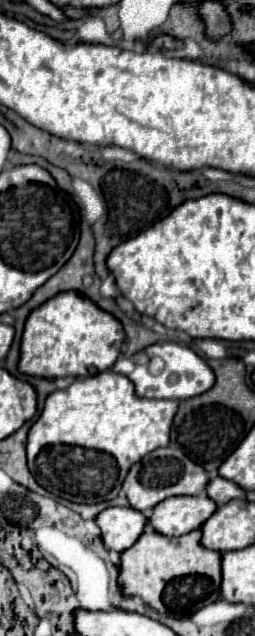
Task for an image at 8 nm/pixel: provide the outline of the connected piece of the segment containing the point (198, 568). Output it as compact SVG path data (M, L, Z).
M145 530L131 548L121 552L117 584L123 596L139 596L153 610L175 618L189 616L197 608L219 600L221 552L203 548L199 540L199 530L179 538Z

